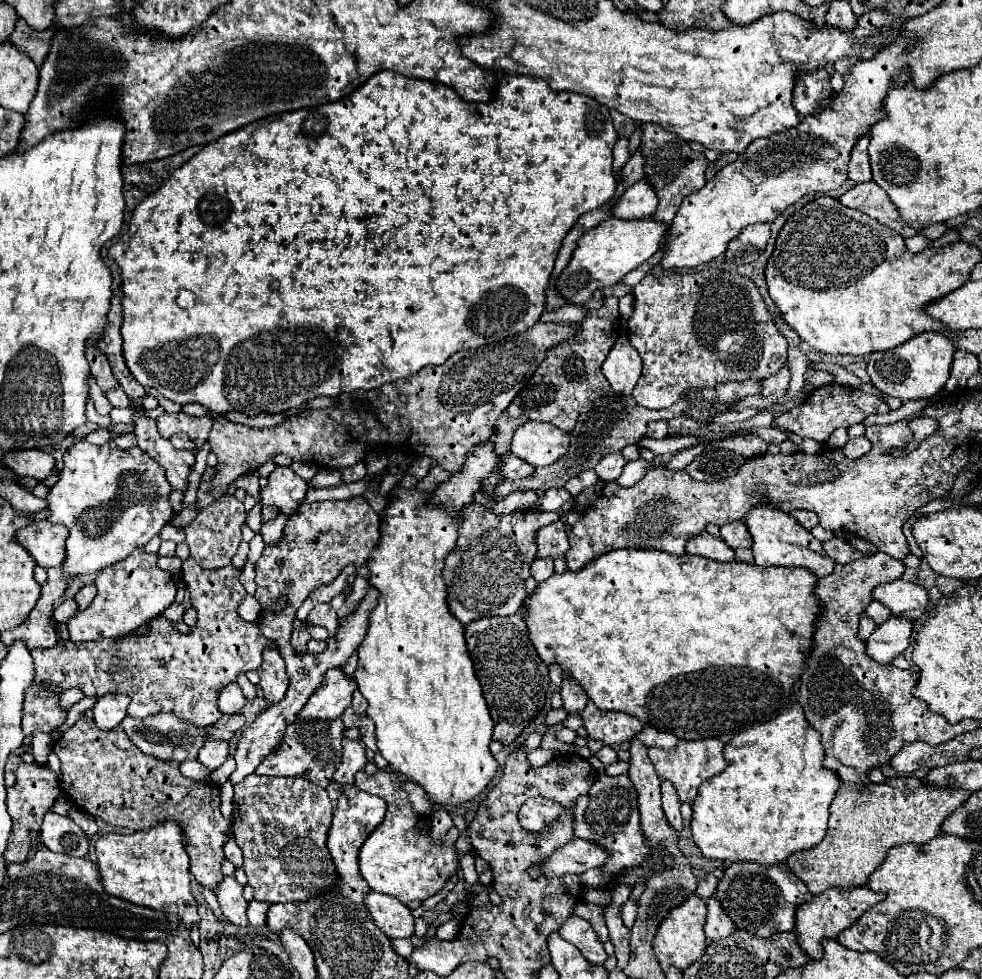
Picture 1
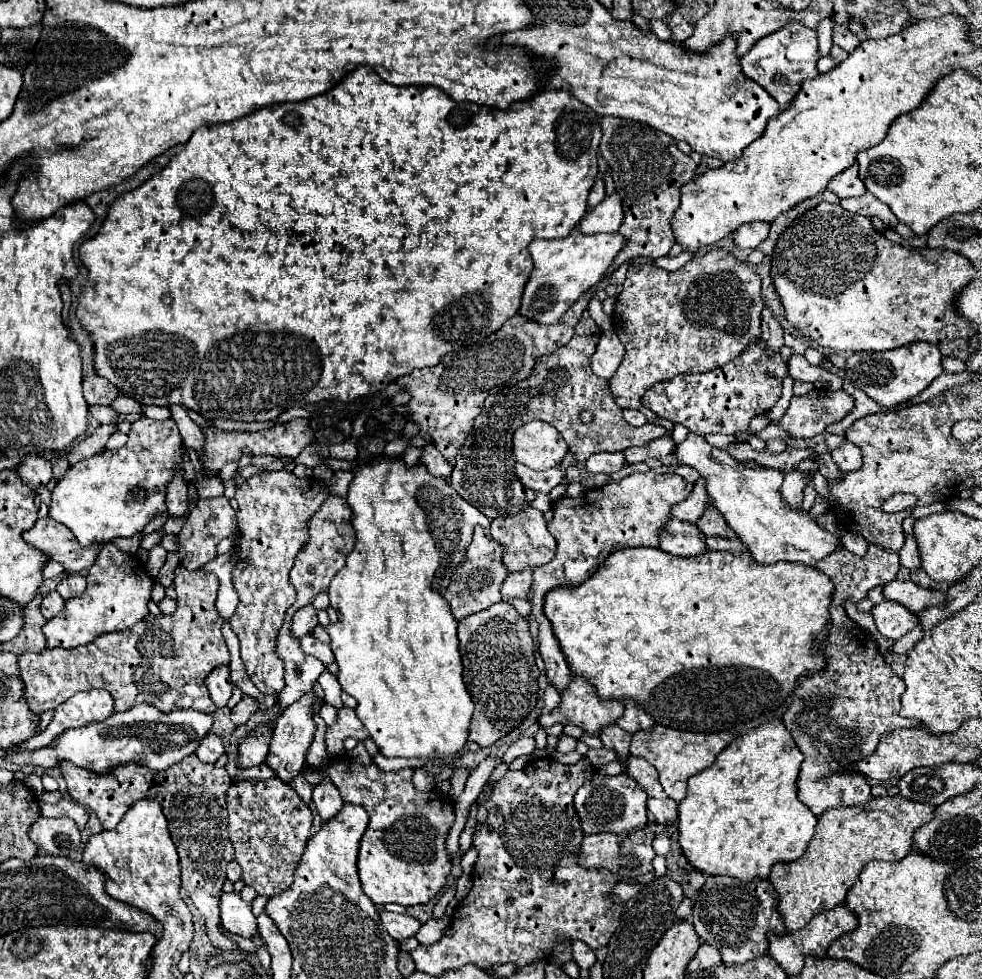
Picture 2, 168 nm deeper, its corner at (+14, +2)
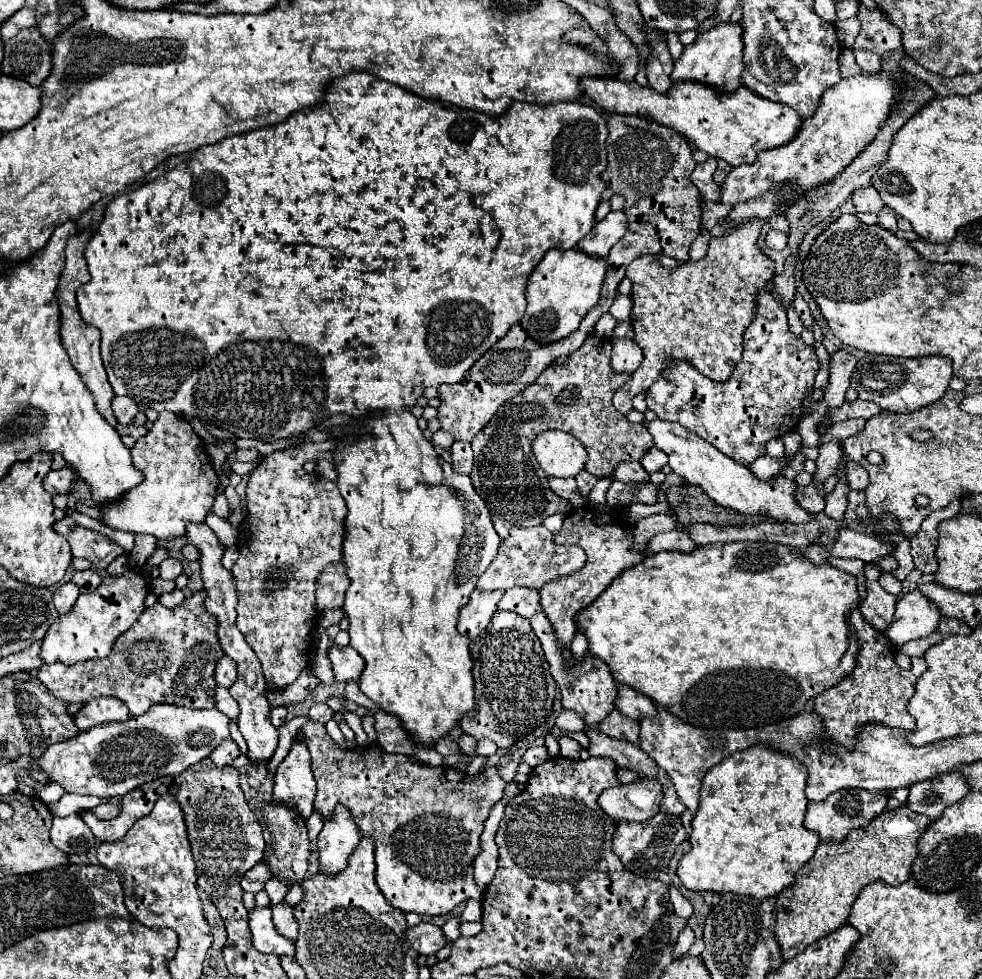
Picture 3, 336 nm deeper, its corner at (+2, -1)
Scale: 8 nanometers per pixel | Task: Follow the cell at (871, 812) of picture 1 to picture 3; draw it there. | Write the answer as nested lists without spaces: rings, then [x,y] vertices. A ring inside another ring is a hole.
[[[902,804],[874,818],[866,828],[852,830],[842,844],[820,842],[810,862],[798,870],[796,882],[776,896],[774,936],[784,960],[792,960],[808,944],[836,932],[848,922],[860,890],[872,882],[898,886],[908,880],[910,864],[918,854],[918,838],[926,832],[930,818],[916,814]]]

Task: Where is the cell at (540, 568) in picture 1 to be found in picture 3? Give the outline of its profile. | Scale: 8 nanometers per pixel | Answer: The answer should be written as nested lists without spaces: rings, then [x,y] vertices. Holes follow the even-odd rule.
[[[510,588],[498,602],[498,610],[516,612],[524,618],[530,618],[538,608],[538,592],[530,588]]]

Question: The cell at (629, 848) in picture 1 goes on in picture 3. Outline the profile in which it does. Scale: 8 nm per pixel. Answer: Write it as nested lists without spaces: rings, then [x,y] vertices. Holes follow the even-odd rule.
[[[640,778],[634,784],[604,790],[598,804],[614,822],[644,822],[658,814],[660,800],[662,784],[654,778]]]

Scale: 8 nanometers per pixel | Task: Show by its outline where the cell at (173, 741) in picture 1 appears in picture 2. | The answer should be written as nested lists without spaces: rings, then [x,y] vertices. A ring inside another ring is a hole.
[[[140,703],[124,713],[114,713],[106,721],[92,723],[80,729],[68,729],[52,745],[6,755],[16,765],[42,765],[44,769],[58,765],[60,759],[68,759],[78,767],[86,767],[96,773],[106,773],[118,763],[138,763],[150,769],[168,769],[170,765],[192,755],[200,745],[200,739],[210,731],[212,717],[194,709],[178,709],[162,713],[152,705]]]

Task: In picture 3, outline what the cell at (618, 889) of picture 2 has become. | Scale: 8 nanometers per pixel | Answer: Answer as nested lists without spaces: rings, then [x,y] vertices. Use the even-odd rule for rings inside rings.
[[[670,886],[668,890],[670,890],[670,902],[672,902],[674,910],[676,910],[676,916],[680,916],[680,918],[688,920],[688,918],[692,916],[692,906],[690,906],[690,902],[680,894],[680,890],[678,890],[678,888]]]

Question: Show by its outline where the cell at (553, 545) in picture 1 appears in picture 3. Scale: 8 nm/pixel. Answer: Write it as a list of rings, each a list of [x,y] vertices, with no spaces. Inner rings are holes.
[[[542,524],[534,528],[512,528],[508,538],[500,544],[500,552],[496,560],[488,566],[488,570],[478,578],[478,590],[508,590],[514,586],[540,590],[546,582],[568,576],[580,570],[586,564],[586,552],[578,546],[558,546],[552,540],[552,532],[548,532]]]

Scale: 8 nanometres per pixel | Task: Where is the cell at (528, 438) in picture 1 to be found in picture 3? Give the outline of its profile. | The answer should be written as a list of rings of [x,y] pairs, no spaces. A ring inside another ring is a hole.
[[[560,430],[542,432],[534,440],[534,454],[548,476],[574,478],[588,460],[586,448],[570,434]]]

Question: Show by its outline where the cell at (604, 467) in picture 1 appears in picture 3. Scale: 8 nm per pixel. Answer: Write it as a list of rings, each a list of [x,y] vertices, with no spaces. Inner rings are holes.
[[[624,462],[618,464],[618,468],[614,470],[614,478],[624,482],[624,484],[644,484],[650,480],[648,472],[640,466],[640,462]]]

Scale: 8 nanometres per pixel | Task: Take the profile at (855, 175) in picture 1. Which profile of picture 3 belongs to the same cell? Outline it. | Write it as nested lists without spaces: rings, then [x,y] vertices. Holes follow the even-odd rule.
[[[866,186],[866,188],[858,188],[854,194],[852,194],[852,200],[854,200],[854,206],[856,206],[856,212],[880,212],[882,210],[882,198],[878,196],[878,192],[872,188],[872,186]]]

